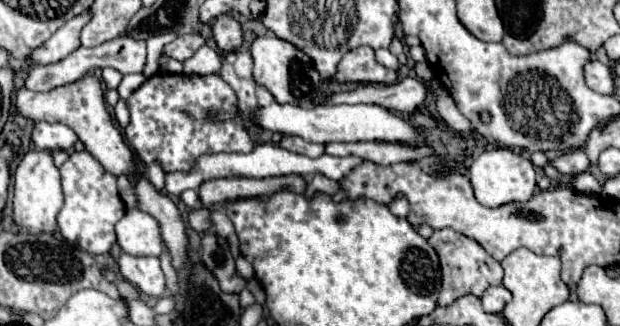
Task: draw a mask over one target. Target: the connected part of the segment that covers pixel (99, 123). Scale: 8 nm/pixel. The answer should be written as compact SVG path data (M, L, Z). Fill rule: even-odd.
M87 73L79 81L55 87L47 93L35 93L29 89L19 89L17 91L17 111L33 121L47 121L47 123L63 123L71 127L77 137L85 143L85 149L113 175L127 173L131 175L135 171L133 165L133 153L127 147L127 143L121 137L121 131L113 125L111 115L105 107L103 101L103 89L101 83L95 75Z

